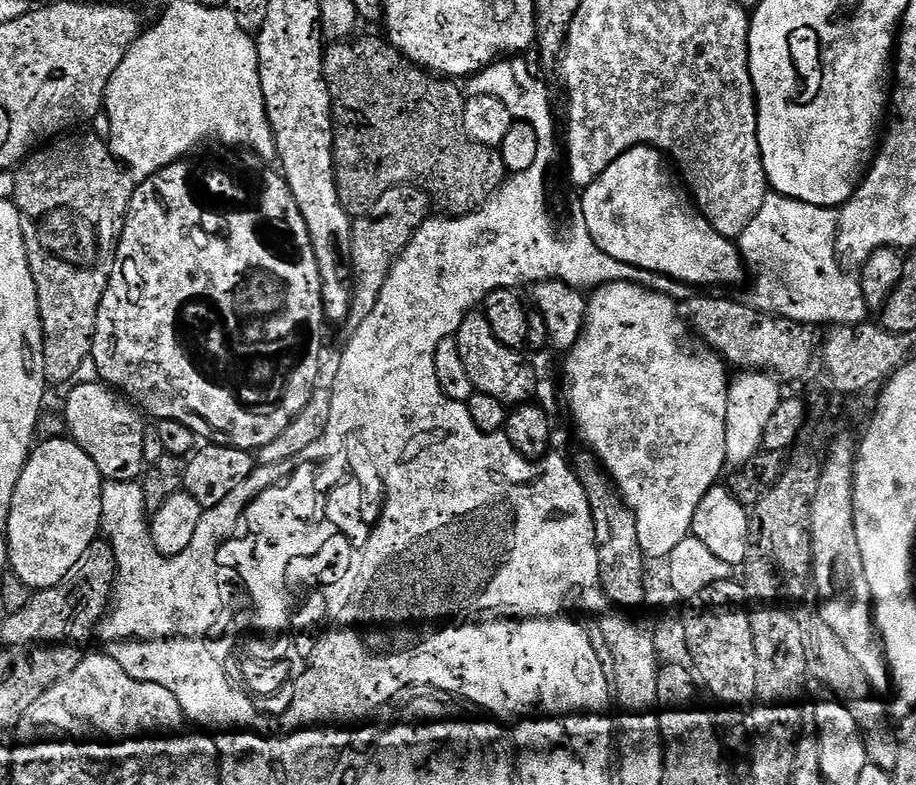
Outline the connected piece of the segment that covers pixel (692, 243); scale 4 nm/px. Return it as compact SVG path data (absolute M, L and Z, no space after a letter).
M643 142L637 144L637 148L625 147L624 153L610 162L592 185L583 189L584 201L579 201L578 206L584 212L590 238L594 238L596 245L618 262L681 280L689 286L738 283L746 273L739 247L729 237L718 234L718 230L704 219L700 209L678 183L664 153Z

